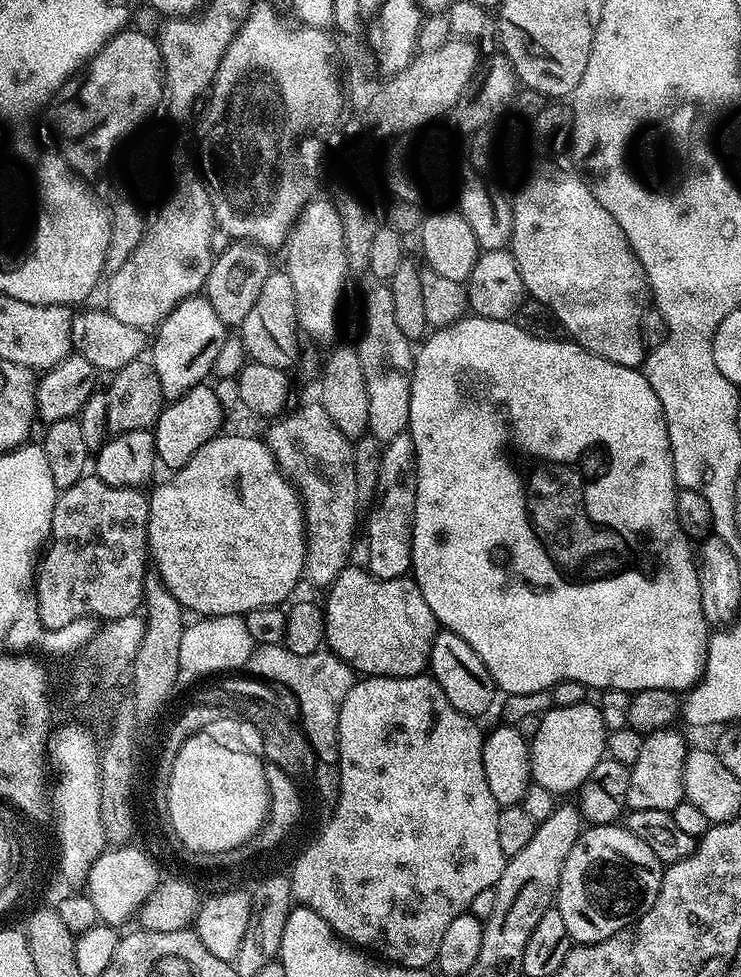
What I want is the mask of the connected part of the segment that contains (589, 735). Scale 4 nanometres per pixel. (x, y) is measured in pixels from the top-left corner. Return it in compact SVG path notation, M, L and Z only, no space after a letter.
M595 703L551 707L540 716L538 734L530 741L532 778L538 786L557 794L575 793L590 778L594 766L606 756L606 729Z

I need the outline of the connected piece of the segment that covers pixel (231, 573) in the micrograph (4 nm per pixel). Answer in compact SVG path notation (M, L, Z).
M218 434L186 466L182 466L175 473L173 480L157 486L148 496L148 550L151 563L160 573L160 577L178 598L180 607L189 613L197 612L195 615L200 618L209 616L243 616L250 610L258 610L258 606L280 606L284 599L299 586L304 576L304 557L306 555L306 525L304 523L304 506L296 491L295 484L280 471L274 454L268 449L263 439L255 440L252 436L224 436Z

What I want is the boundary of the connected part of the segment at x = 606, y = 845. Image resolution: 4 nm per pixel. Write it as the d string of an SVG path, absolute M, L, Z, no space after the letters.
M619 823L585 827L578 842L574 842L574 850L570 850L570 858L566 858L566 866L562 866L562 878L554 901L554 907L562 914L569 941L597 944L610 938L610 934L618 934L618 930L629 928L635 920L642 918L642 914L646 914L646 910L650 910L650 906L654 906L663 877L664 868L654 850L650 850L642 838L634 838L634 834L627 832Z

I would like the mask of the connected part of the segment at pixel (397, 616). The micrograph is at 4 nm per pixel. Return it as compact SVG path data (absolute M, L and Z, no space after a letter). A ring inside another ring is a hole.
M349 566L327 589L328 601L323 601L324 639L339 660L351 666L353 673L369 676L419 676L428 668L428 655L438 631L436 616L426 606L422 590L415 580L375 580L363 567Z

